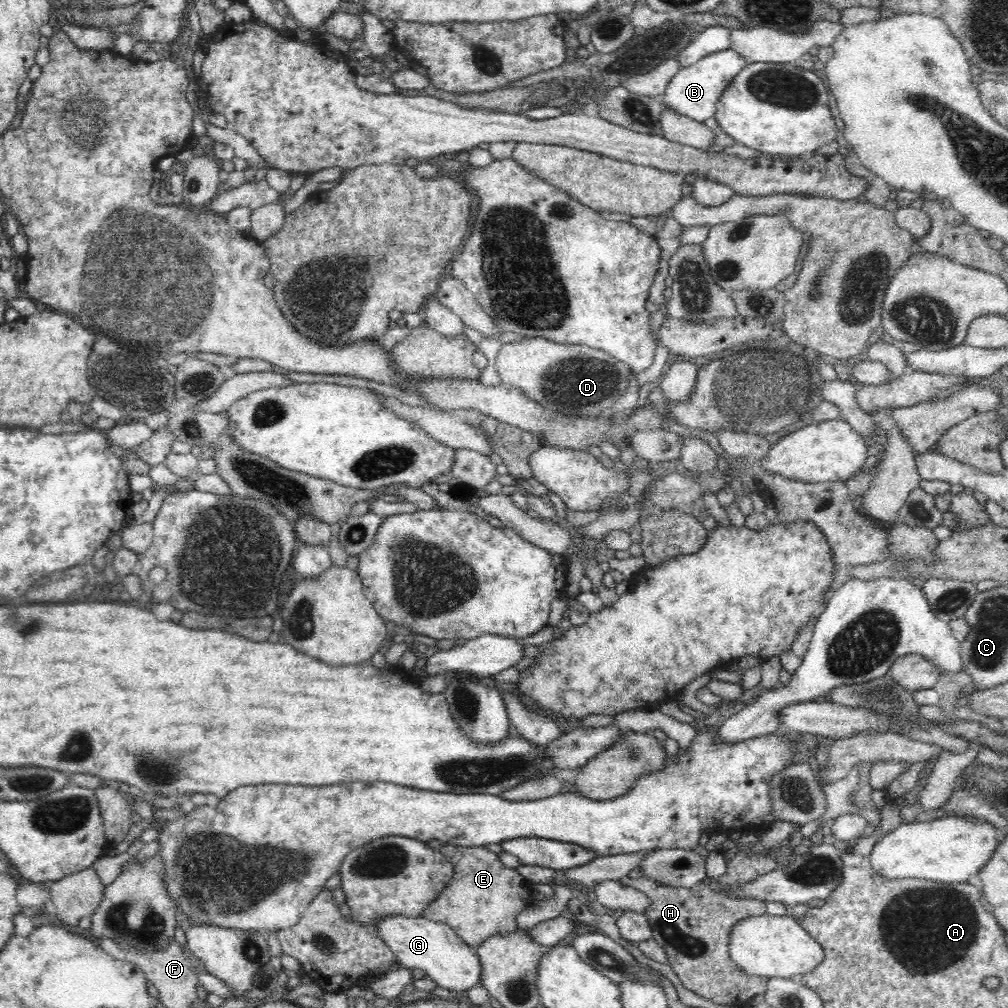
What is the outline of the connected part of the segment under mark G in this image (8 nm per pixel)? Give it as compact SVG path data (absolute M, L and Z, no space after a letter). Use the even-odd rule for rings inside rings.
M384 916L371 928L392 949L402 967L424 971L438 987L451 992L468 991L481 982L483 969L480 958L447 924L432 922L423 916Z

